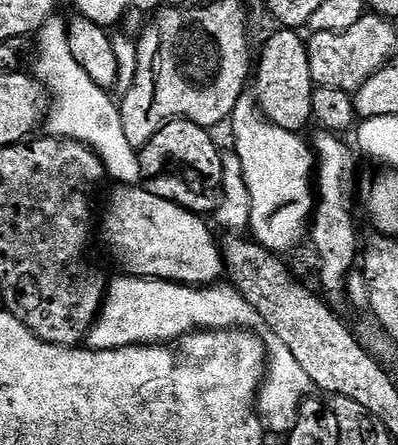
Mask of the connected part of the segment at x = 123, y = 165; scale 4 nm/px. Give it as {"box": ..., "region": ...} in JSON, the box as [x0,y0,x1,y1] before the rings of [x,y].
{"box":[34,18,142,186],"region":[[[59,18],[47,20],[40,27],[39,40],[40,53],[36,56],[34,76],[45,89],[54,93],[54,103],[46,116],[47,135],[87,144],[102,158],[105,171],[111,179],[113,176],[116,182],[124,186],[139,185],[142,180],[140,154],[137,148],[130,146],[126,130],[122,130],[122,118],[117,101],[112,101],[108,97],[111,95],[105,89],[99,88],[94,78],[90,78],[90,74],[86,74],[86,70],[82,70],[82,66],[74,62],[74,54],[70,54],[68,24]]]}

